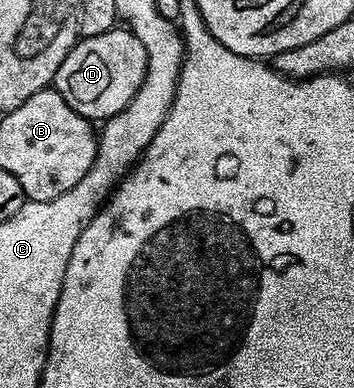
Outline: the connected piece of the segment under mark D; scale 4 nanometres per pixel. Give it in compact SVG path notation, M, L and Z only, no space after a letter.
M117 27L102 35L80 37L76 46L66 55L66 59L62 59L62 67L58 67L54 87L60 92L62 99L66 99L66 103L70 103L74 111L78 111L78 115L93 123L103 123L118 115L118 111L122 111L122 107L126 107L126 103L134 99L138 87L142 87L142 79L147 70L146 47L142 47L140 40L127 27Z

